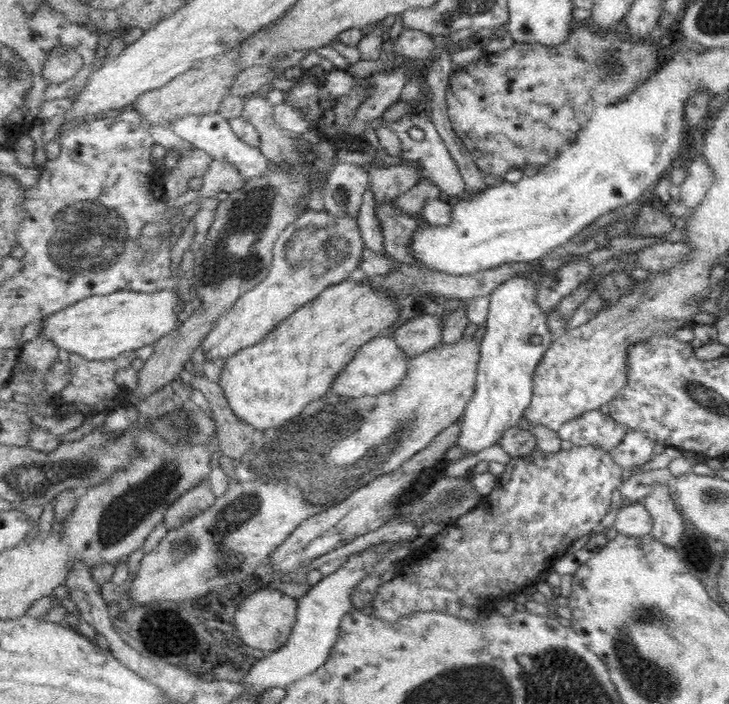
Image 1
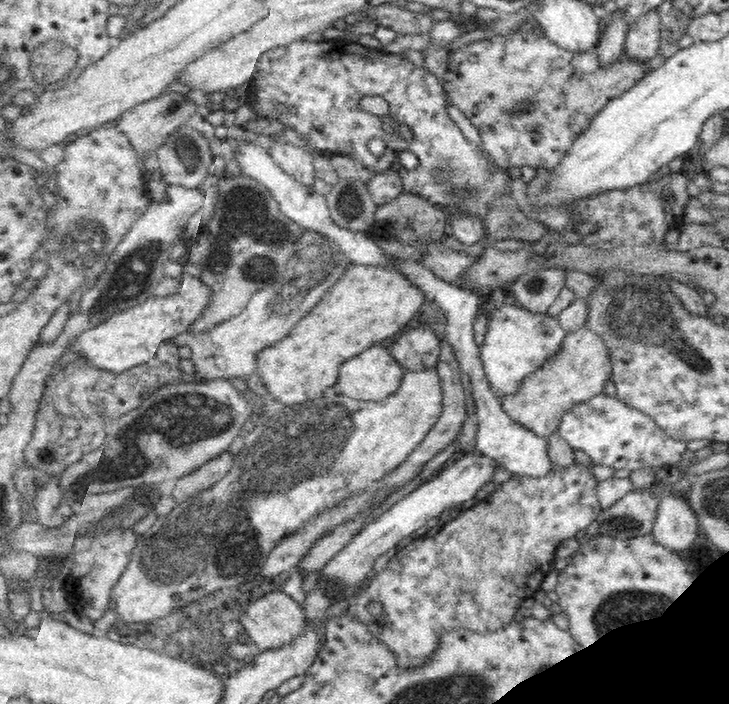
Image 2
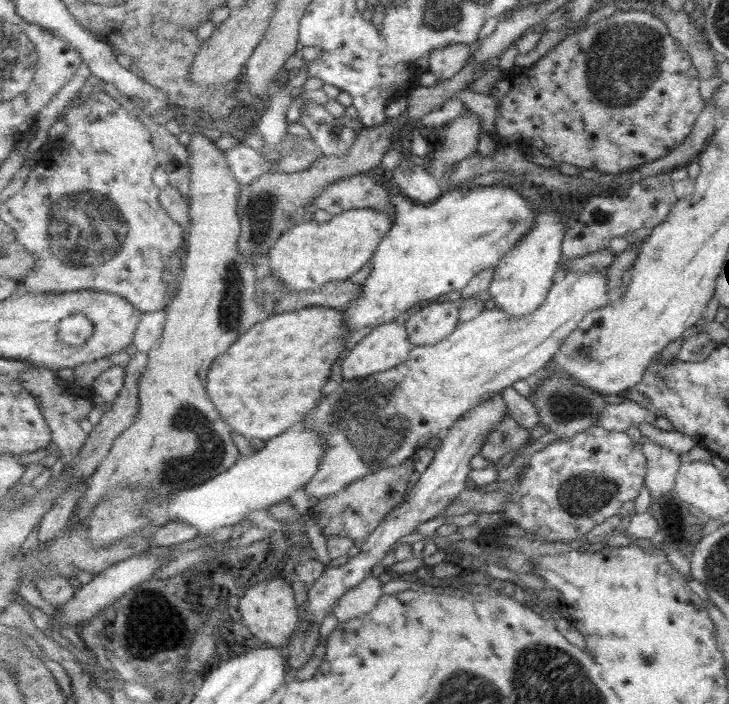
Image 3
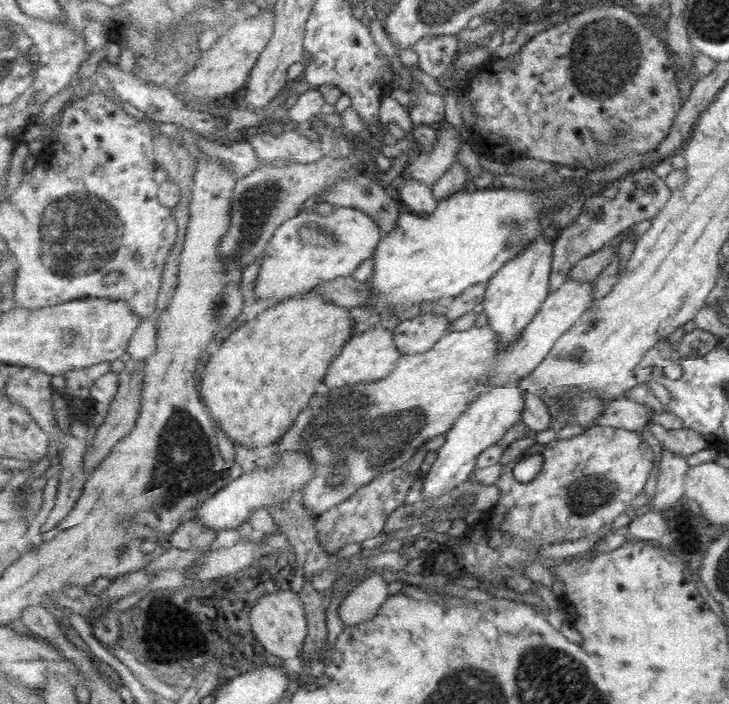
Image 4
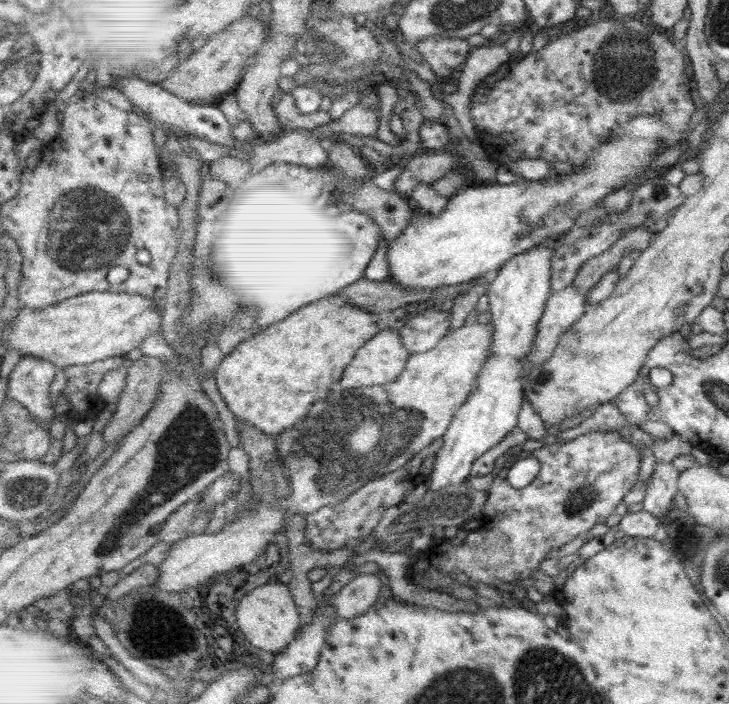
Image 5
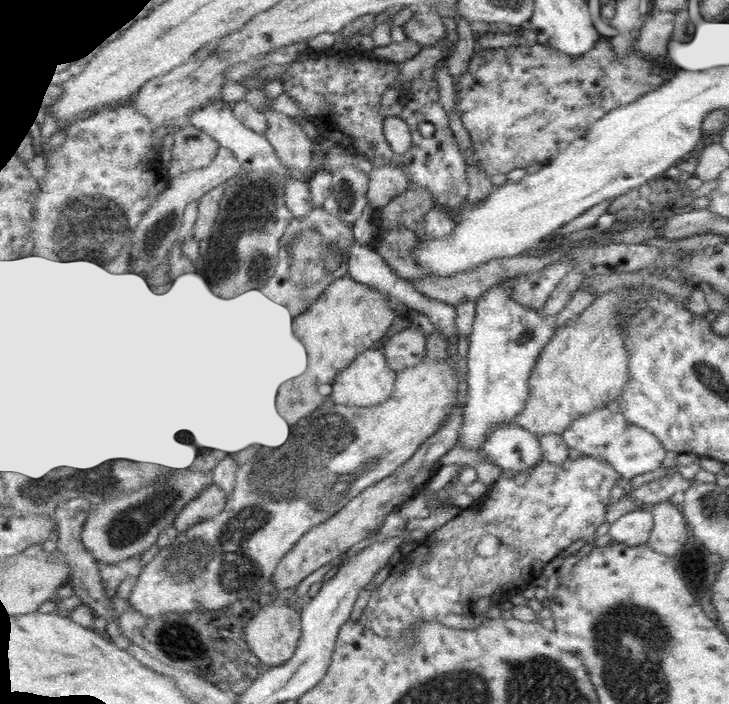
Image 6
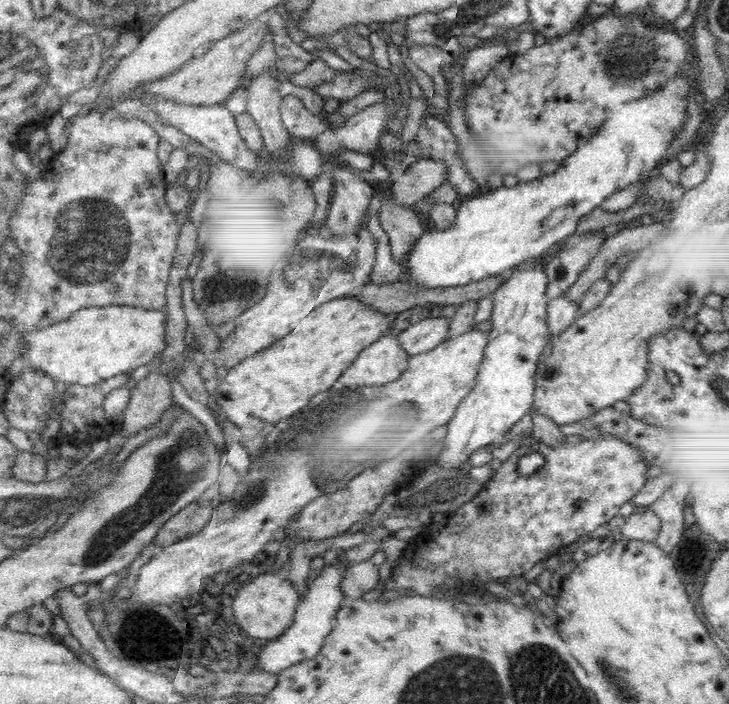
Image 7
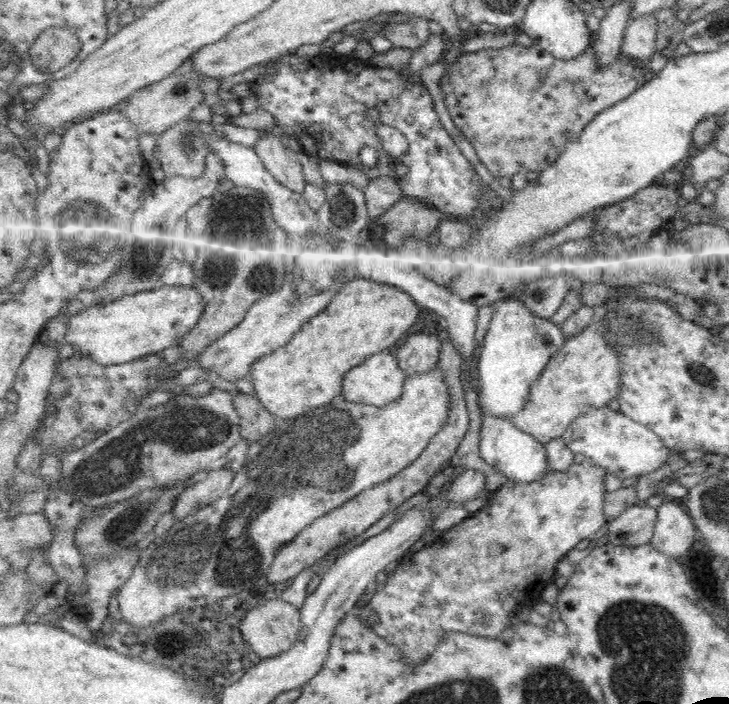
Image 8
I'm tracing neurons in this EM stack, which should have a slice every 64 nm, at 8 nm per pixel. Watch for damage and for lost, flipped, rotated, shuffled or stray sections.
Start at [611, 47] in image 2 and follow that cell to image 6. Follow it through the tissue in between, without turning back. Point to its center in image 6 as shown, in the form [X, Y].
[632, 11]

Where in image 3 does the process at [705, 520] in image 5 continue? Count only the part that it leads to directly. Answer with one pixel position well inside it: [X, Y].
[705, 487]

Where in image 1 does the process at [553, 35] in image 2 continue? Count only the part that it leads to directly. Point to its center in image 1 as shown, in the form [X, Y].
[540, 9]

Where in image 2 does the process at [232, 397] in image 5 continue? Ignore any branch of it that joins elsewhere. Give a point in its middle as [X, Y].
[372, 305]

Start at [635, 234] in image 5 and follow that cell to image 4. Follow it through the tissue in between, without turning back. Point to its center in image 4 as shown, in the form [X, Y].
[587, 269]

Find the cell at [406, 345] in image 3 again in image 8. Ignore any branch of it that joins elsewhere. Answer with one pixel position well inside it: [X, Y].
[380, 382]

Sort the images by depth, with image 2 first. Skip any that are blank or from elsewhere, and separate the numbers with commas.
2, 8, 6, 1, 7, 5, 4, 3

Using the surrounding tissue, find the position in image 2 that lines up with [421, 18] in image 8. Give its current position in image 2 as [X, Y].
[428, 7]

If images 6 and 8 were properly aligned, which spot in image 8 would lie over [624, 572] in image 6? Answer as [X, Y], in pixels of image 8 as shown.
[629, 570]

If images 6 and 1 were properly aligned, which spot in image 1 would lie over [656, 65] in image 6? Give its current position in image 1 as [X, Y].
[638, 54]

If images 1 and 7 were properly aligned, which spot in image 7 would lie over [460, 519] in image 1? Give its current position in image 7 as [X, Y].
[451, 511]

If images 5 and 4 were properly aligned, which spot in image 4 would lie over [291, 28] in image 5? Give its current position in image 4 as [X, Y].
[294, 33]

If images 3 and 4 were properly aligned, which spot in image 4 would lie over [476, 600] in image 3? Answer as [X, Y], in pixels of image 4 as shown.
[479, 598]

